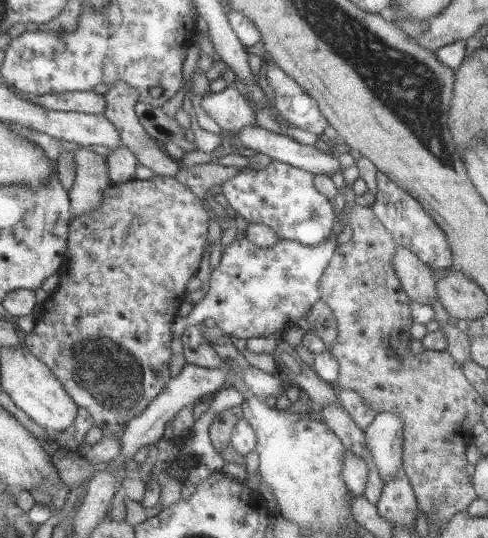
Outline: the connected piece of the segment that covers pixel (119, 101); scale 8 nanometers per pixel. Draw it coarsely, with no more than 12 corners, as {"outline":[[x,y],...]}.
{"outline":[[124,80],[109,87],[105,115],[120,146],[154,175],[174,177],[179,162],[144,131],[140,96]]}

